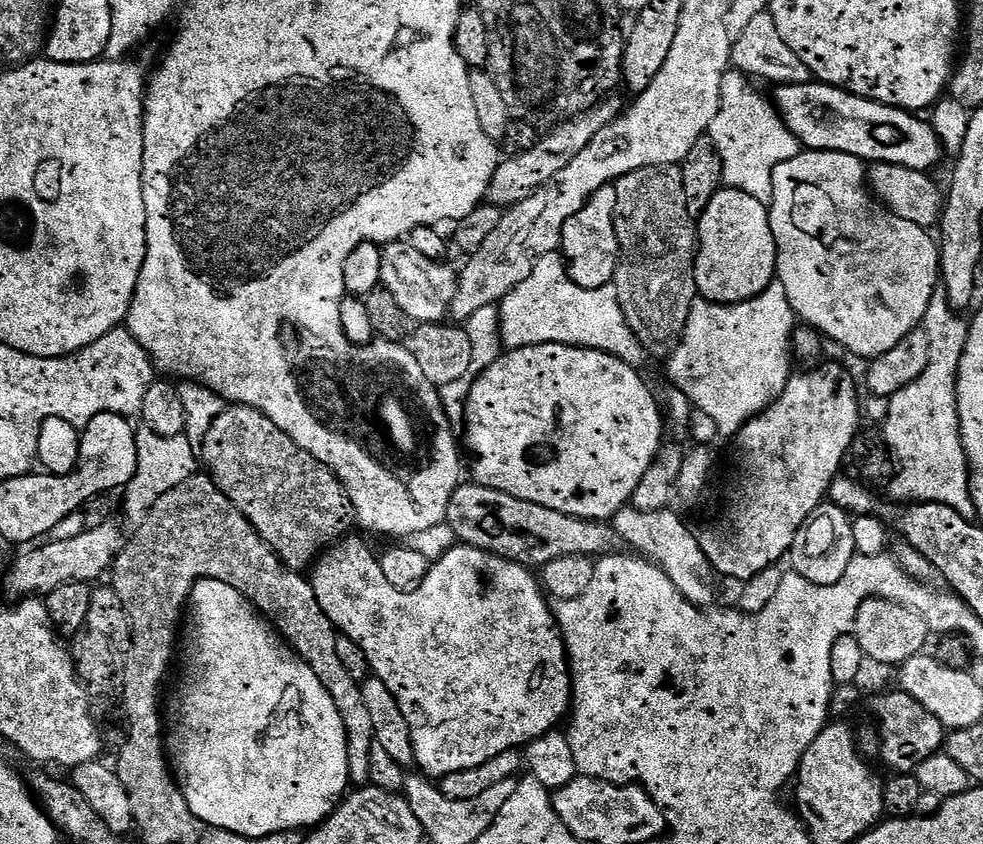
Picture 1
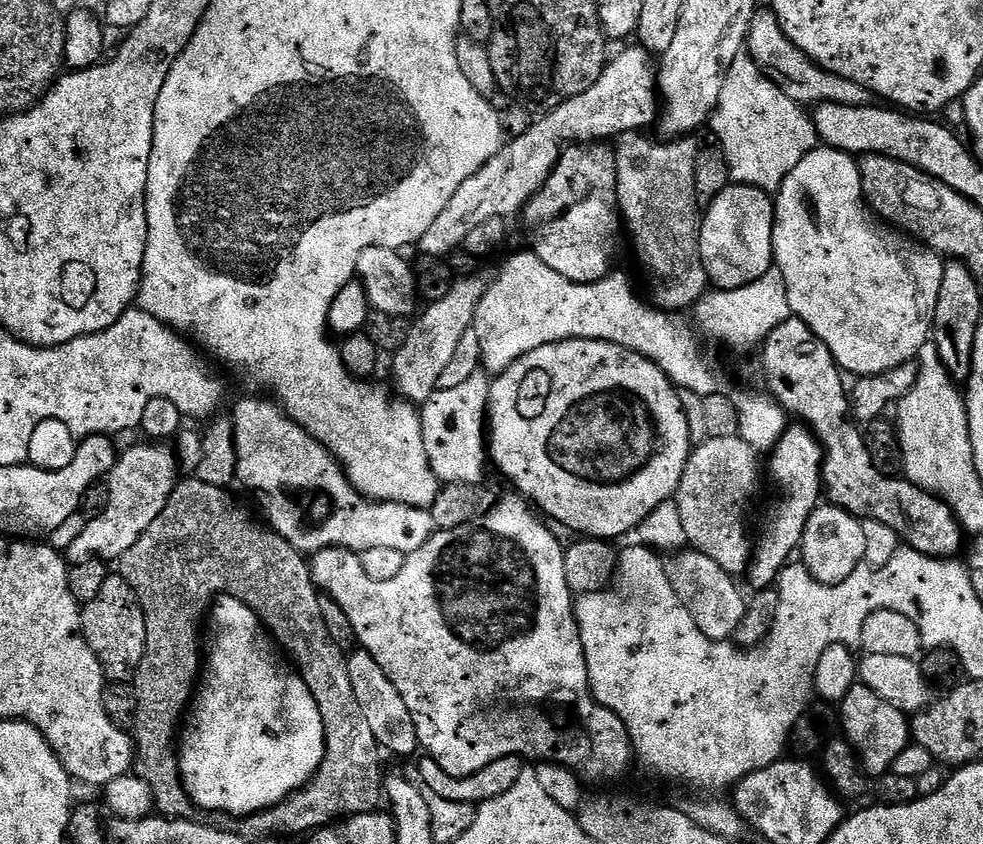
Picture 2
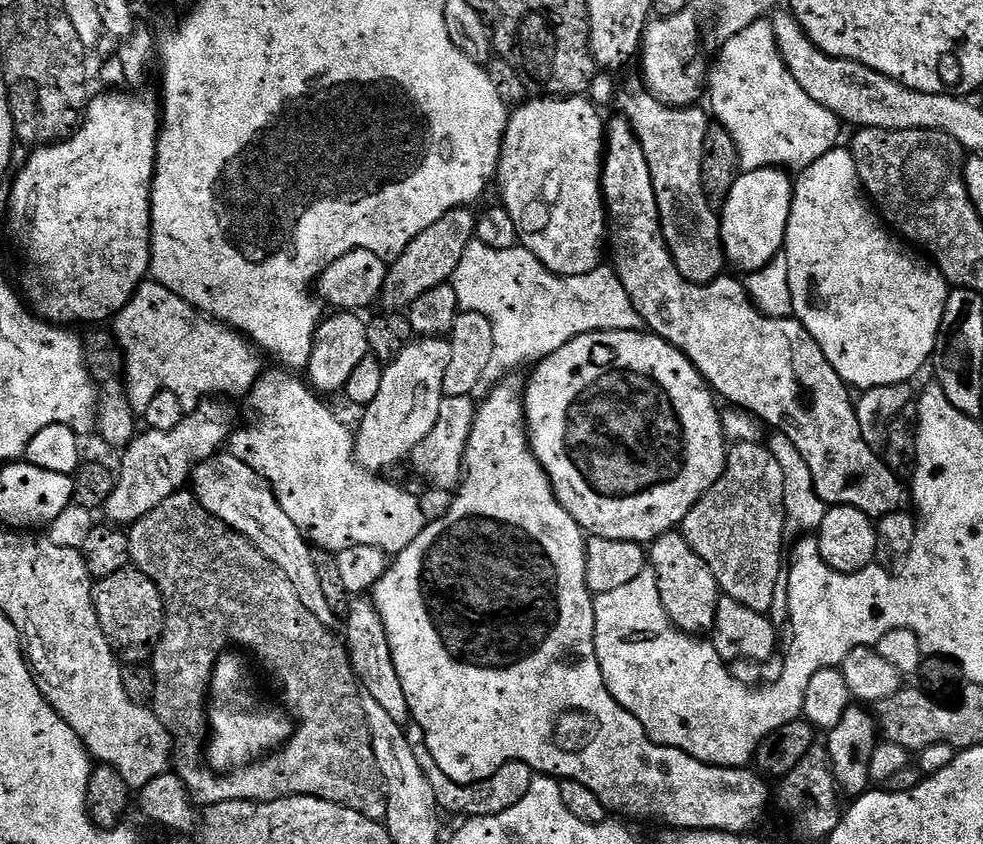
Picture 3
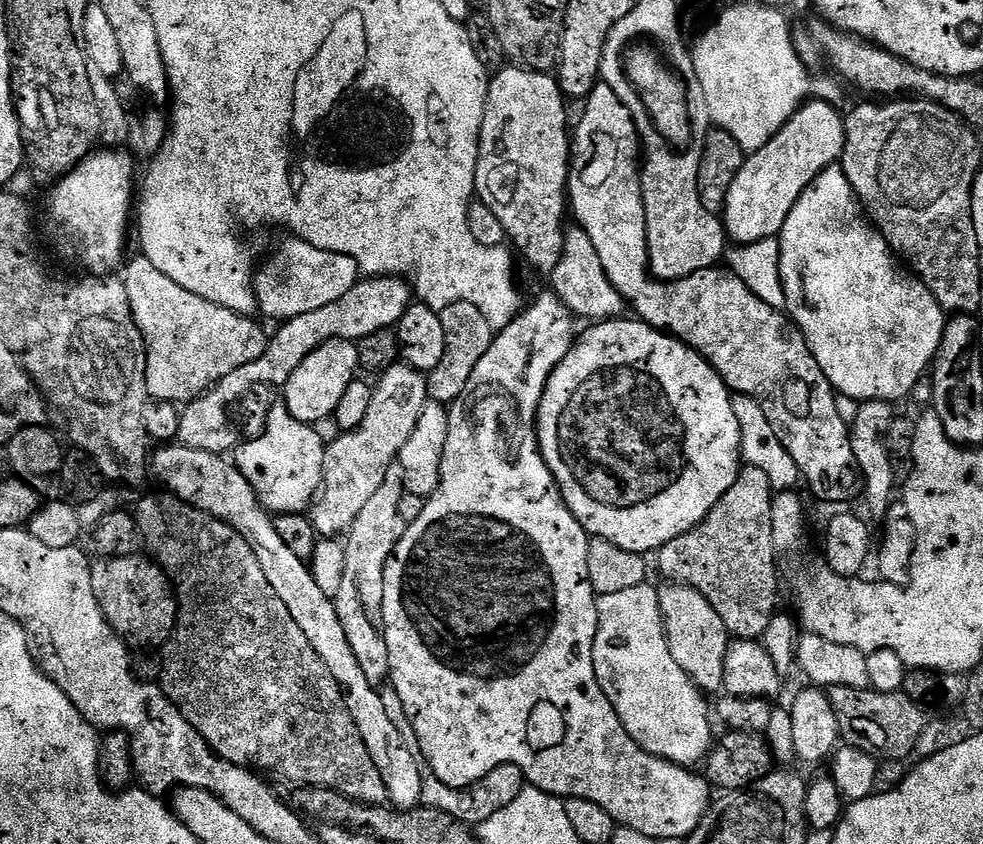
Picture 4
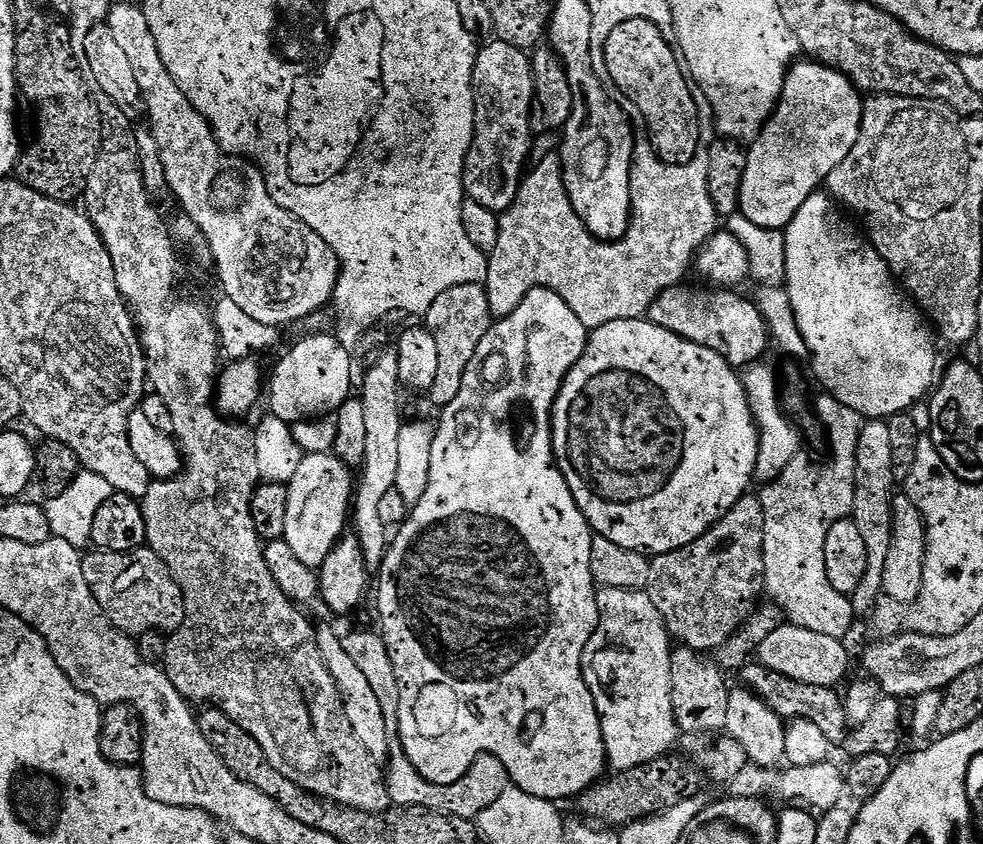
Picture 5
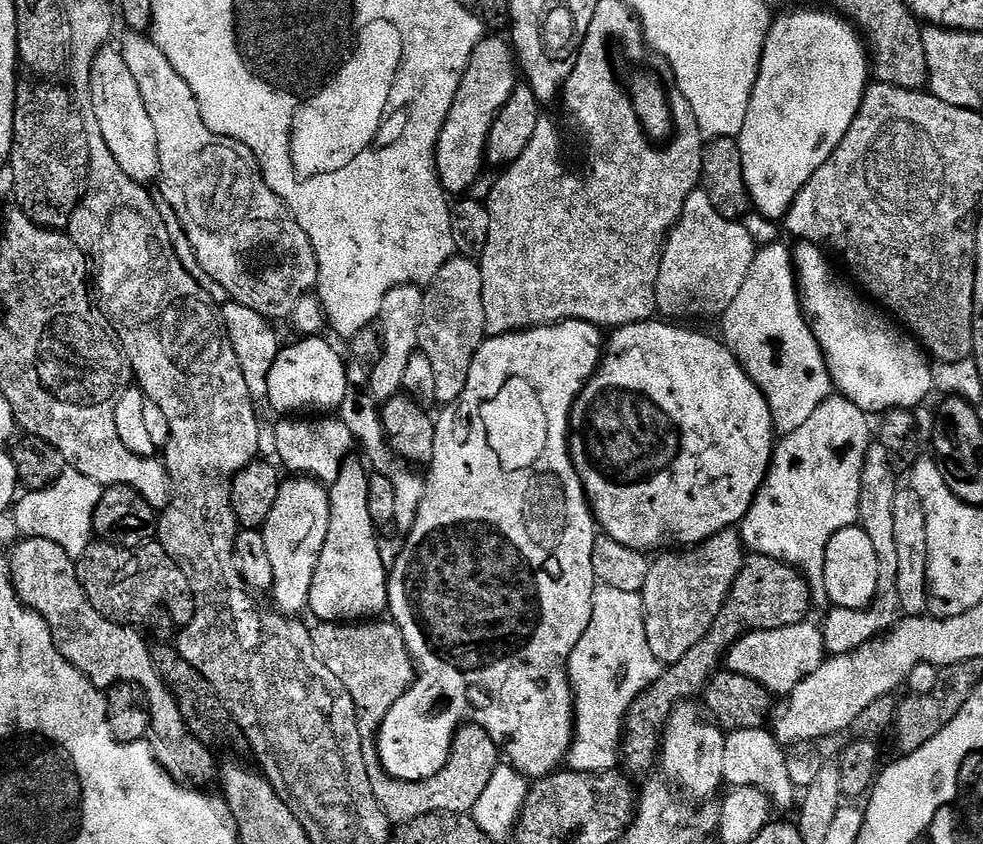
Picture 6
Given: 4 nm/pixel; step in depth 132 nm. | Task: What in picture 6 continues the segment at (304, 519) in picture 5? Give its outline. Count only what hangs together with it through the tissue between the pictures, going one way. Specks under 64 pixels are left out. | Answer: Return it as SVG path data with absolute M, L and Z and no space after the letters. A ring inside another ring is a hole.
M309 478L288 479L280 485L274 510L270 510L262 533L264 553L270 560L272 571L270 597L272 596L273 602L276 603L274 608L277 613L292 618L300 614L296 612L304 612L308 608L311 582L330 523L330 502L321 483Z

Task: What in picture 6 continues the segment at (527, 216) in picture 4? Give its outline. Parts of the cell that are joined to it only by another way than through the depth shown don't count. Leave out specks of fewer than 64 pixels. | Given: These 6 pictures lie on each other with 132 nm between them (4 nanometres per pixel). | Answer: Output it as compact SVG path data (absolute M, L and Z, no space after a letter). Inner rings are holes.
M492 34L485 35L478 46L474 46L474 54L470 54L470 62L458 86L458 94L450 106L450 114L436 143L436 174L445 193L467 193L464 191L479 178L480 171L486 168L490 126L506 106L517 83L518 61L511 43L507 39L499 40Z

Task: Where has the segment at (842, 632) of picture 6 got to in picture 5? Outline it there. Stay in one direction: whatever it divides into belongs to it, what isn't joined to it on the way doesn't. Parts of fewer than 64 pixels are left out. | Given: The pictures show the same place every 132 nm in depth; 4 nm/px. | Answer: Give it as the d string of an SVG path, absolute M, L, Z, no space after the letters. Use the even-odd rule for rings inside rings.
M872 418L861 423L856 451L856 489L854 506L850 519L857 524L866 545L866 572L858 586L850 595L852 609L857 617L864 618L880 603L884 596L882 573L886 570L886 558L890 554L890 537L894 535L892 521L892 484L897 483L892 469L892 451L890 447L890 426L887 419Z

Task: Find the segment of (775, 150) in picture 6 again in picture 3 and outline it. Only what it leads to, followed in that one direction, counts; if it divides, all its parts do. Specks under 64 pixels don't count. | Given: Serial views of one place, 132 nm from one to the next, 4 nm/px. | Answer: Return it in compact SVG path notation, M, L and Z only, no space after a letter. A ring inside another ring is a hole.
M759 168L744 172L734 182L719 217L724 258L731 267L733 264L737 268L737 273L756 272L759 268L765 268L775 256L781 255L794 191L793 177L787 174L779 168Z

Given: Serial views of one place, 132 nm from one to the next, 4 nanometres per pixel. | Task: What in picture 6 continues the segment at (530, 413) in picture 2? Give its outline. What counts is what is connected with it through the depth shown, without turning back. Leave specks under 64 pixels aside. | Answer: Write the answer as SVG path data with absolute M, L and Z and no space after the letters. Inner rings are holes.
M672 322L656 323L628 324L624 328L615 329L609 335L612 336L609 340L607 337L606 347L600 357L600 367L572 403L572 416L568 419L568 452L572 455L572 465L576 468L576 473L580 475L584 495L588 497L599 531L614 538L614 542L622 542L622 546L630 546L645 554L651 553L651 548L671 549L668 548L671 544L699 546L711 536L735 529L750 510L754 498L760 492L760 487L764 485L764 479L768 477L768 467L772 465L774 451L774 429L767 398L744 372L735 354L717 337L716 341L712 336L691 332L688 329L691 327L677 326Z

